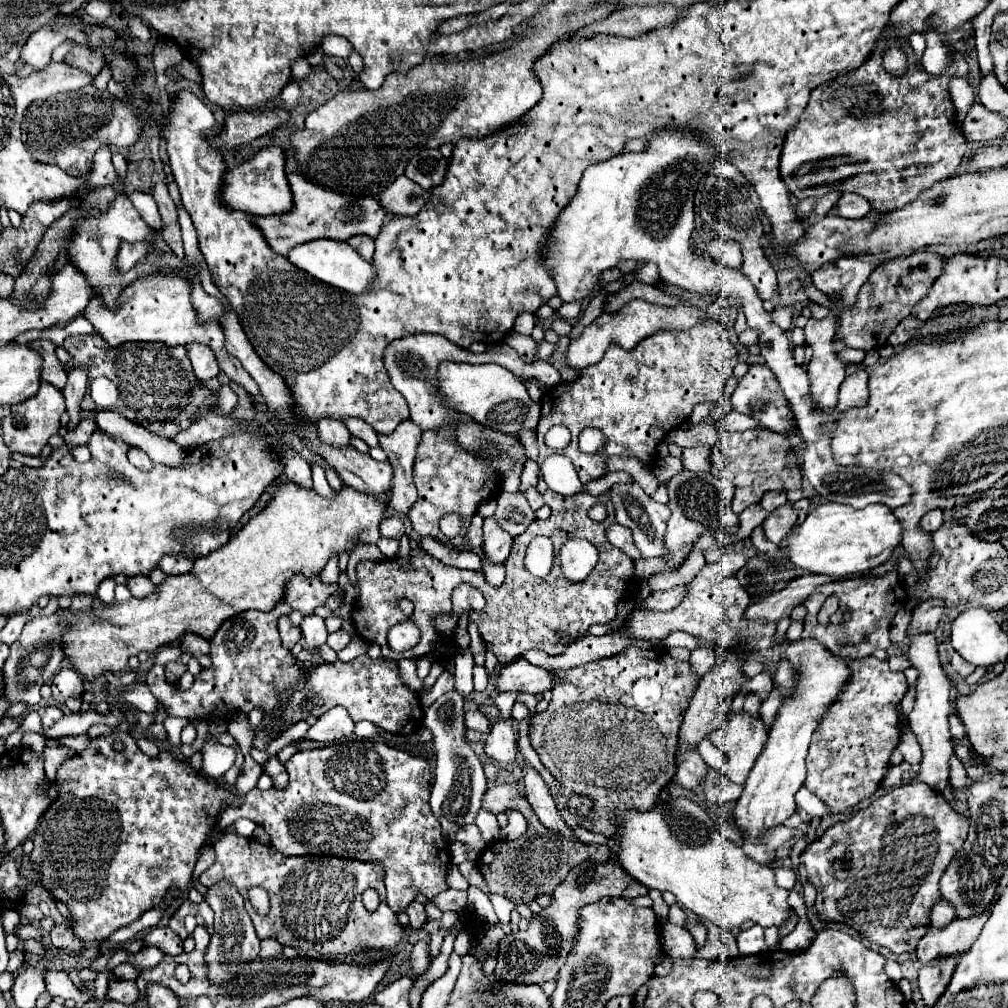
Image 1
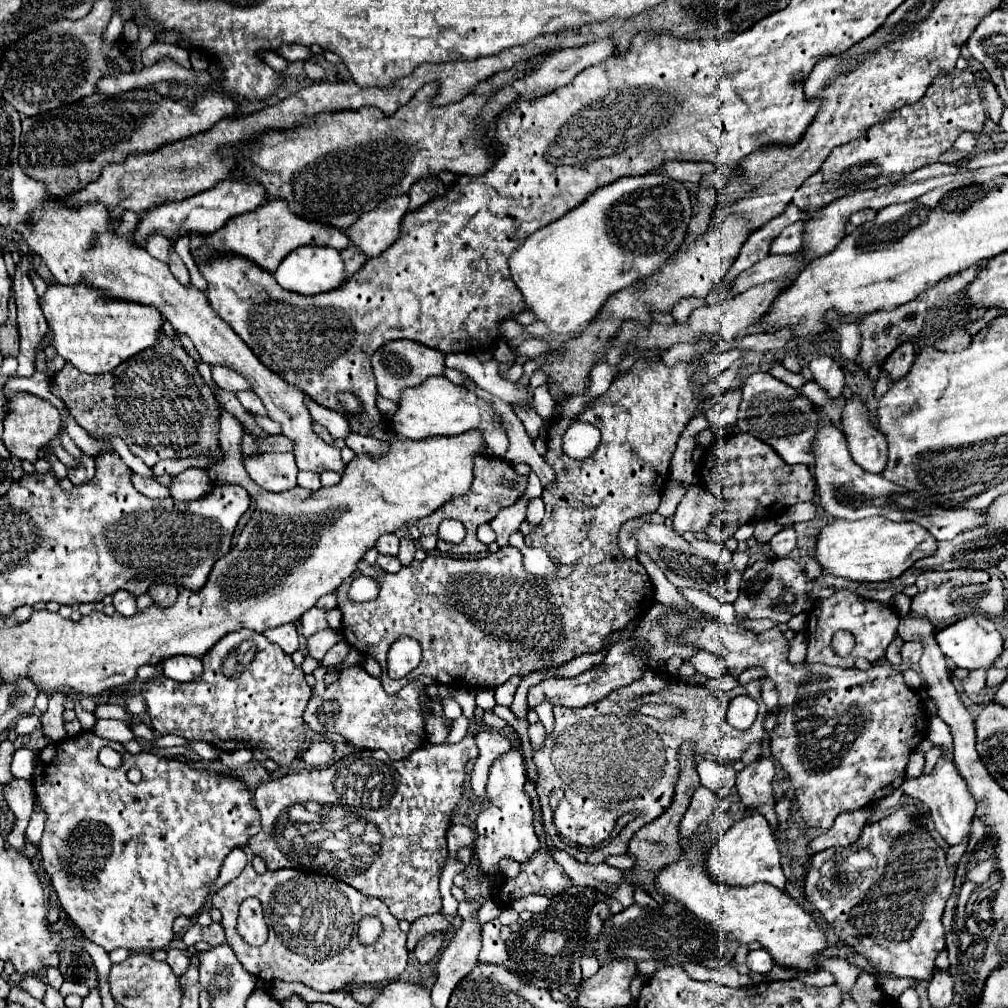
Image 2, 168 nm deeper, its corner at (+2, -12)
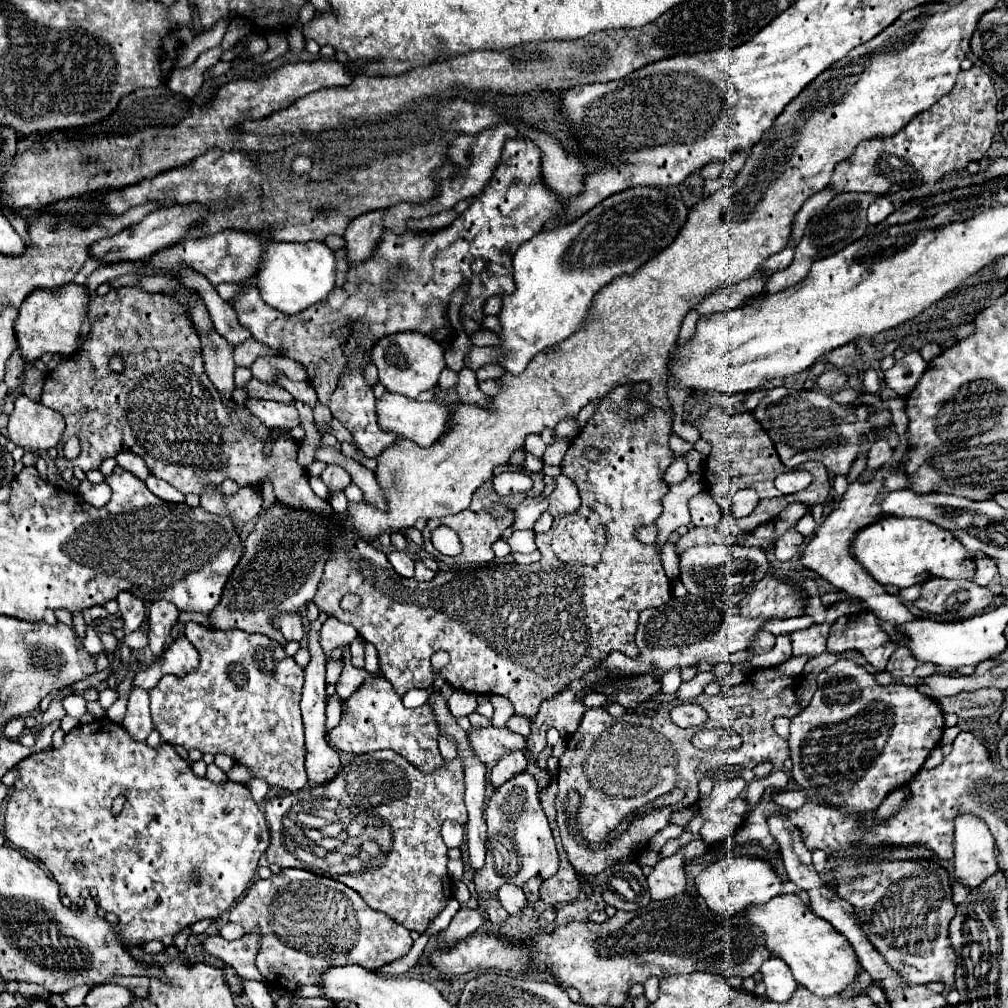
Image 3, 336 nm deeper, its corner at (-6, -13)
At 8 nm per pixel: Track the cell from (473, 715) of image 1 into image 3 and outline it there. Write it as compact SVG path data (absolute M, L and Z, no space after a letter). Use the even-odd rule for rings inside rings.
M515 751L515 753L511 753L511 755L505 755L495 767L493 767L493 771L491 771L491 783L495 788L500 787L505 783L505 781L509 781L509 779L513 779L515 775L519 775L519 771L525 771L527 769L527 759L525 759L525 755L521 753L521 751Z

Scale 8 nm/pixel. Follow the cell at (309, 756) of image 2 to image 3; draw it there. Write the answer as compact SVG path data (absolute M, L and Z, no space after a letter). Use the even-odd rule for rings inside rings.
M320 611L320 614L316 621L311 623L311 629L309 629L309 652L310 662L304 668L304 686L301 698L301 713L304 725L305 736L305 769L307 769L307 777L311 783L329 783L335 779L335 775L339 773L339 767L341 767L341 761L339 761L339 755L333 747L329 747L327 739L325 737L325 711L326 711L326 662L327 658L319 643L319 631L323 626L323 623L327 620L328 615L324 611Z

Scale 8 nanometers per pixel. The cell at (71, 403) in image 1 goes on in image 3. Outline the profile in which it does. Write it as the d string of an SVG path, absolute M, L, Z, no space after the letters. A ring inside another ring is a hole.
M83 479L81 485L79 485L79 493L81 497L91 503L93 507L103 507L103 503L109 501L111 497L111 487L107 483L99 483L99 485L93 485L91 481Z

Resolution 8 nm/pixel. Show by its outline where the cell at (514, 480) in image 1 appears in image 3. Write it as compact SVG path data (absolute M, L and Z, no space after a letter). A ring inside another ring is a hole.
M529 435L527 437L527 441L525 441L524 448L527 452L533 453L535 457L543 457L543 453L545 453L546 445L543 441L541 441L541 437L537 437L537 435Z

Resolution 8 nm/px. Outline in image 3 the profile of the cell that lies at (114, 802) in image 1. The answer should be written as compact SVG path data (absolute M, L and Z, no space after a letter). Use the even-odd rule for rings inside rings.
M103 717L103 719L95 719L93 723L75 727L73 731L69 731L65 735L63 745L59 749L45 749L45 751L33 753L33 755L25 757L23 761L19 761L15 765L15 769L19 771L19 779L13 785L13 793L9 797L7 811L5 811L5 835L7 835L7 839L17 849L31 853L39 863L43 863L49 869L49 873L53 875L53 879L59 883L61 891L71 899L71 903L79 901L83 889L95 889L97 891L97 905L119 917L117 931L121 933L123 939L131 941L131 943L139 945L139 943L159 939L165 945L171 945L173 935L179 929L191 927L193 923L197 923L201 919L217 919L221 913L229 911L231 905L235 901L239 901L245 895L245 891L251 887L251 883L257 879L255 875L257 875L259 857L269 847L269 829L267 829L265 815L259 811L259 805L251 799L249 789L241 783L235 783L235 781L213 783L205 777L203 779L195 777L189 763L185 759L181 759L179 753L175 751L175 747L169 745L169 743L159 743L157 749L149 747L145 741L131 739L131 735L121 725L113 723L109 717ZM121 795L125 797L125 805L123 805L121 815L115 819L111 815L111 801L115 801ZM77 861L81 861L85 865L85 871L75 869ZM195 877L199 877L199 883L193 881Z

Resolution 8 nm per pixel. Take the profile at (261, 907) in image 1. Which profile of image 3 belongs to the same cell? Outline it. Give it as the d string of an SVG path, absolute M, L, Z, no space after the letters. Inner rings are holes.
M215 935L215 937L209 937L203 947L207 953L219 957L225 965L233 967L243 979L255 979L267 985L265 977L255 967L259 935L245 935L239 941L225 941L221 935Z

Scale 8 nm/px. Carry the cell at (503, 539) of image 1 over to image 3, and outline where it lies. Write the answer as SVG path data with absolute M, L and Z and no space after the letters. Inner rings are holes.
M543 495L527 497L515 511L517 517L513 529L533 529L533 523L541 517L543 511L547 511L547 499Z

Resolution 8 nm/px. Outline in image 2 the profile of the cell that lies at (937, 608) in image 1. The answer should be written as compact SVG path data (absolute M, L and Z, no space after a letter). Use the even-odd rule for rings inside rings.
M915 640L913 642L905 642L903 648L901 648L901 656L903 656L903 660L907 664L917 664L921 654L923 654L923 644L915 642Z

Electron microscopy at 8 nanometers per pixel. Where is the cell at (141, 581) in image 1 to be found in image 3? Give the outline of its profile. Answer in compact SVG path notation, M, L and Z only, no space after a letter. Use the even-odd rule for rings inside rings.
M119 593L117 603L119 603L119 613L123 617L123 623L125 623L123 631L133 633L135 629L139 629L139 625L143 623L143 617L145 617L143 601L137 599L133 593Z

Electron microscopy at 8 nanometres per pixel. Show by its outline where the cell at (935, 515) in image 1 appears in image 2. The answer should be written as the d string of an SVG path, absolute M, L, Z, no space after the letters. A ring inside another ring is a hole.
M871 516L855 522L829 520L815 542L815 560L825 574L853 582L885 582L903 574L915 560L933 554L935 538L915 522L891 522L884 516Z

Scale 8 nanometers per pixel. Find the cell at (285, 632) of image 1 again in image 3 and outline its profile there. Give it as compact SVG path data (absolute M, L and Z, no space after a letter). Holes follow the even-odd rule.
M279 613L273 617L273 625L283 633L287 641L301 641L301 637L305 635L303 623L297 613Z

